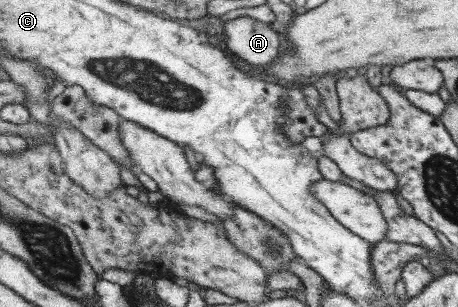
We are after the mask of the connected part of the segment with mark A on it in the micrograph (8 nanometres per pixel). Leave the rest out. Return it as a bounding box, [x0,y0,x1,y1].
[223,16,282,66]

